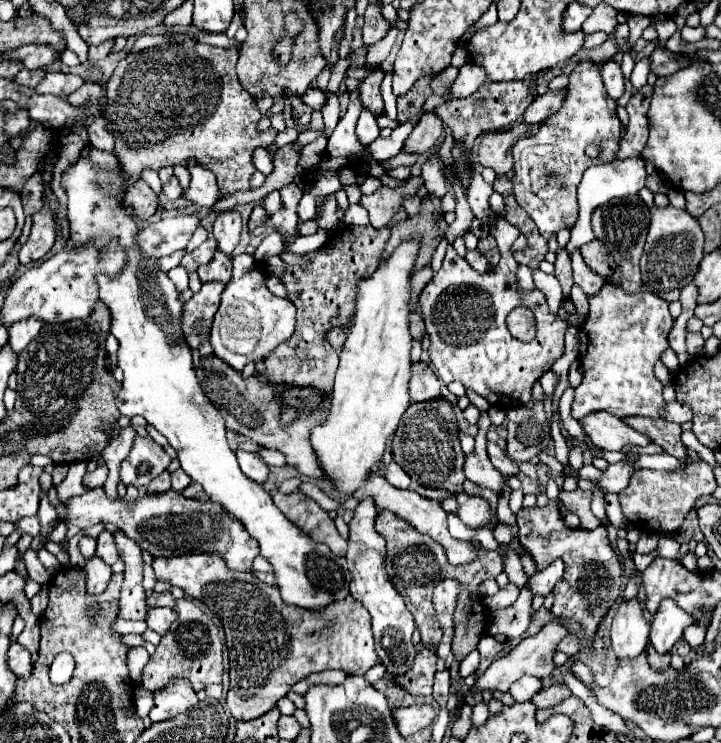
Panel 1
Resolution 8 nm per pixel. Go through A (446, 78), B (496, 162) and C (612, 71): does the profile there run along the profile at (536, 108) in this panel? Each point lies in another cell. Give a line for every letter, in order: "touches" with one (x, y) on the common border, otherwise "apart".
A: apart
B: touches (527, 123)
C: apart

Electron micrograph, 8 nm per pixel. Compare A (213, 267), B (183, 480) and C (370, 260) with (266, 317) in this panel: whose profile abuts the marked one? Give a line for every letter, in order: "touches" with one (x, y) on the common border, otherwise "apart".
A: touches (231, 271)
B: apart
C: touches (292, 332)

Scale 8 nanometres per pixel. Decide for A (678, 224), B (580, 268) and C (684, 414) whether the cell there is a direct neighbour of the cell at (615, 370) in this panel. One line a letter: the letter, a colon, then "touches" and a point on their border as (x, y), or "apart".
A: touches (655, 294)
B: touches (599, 290)
C: touches (664, 410)

